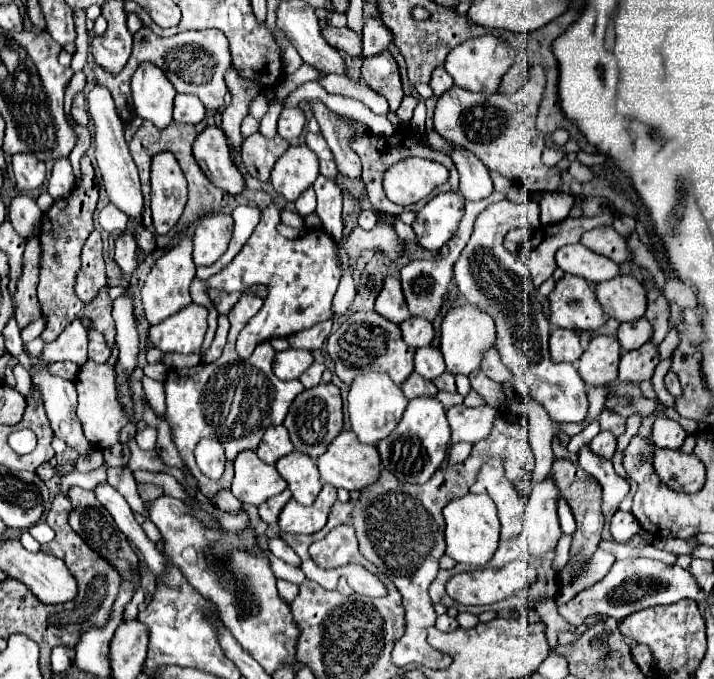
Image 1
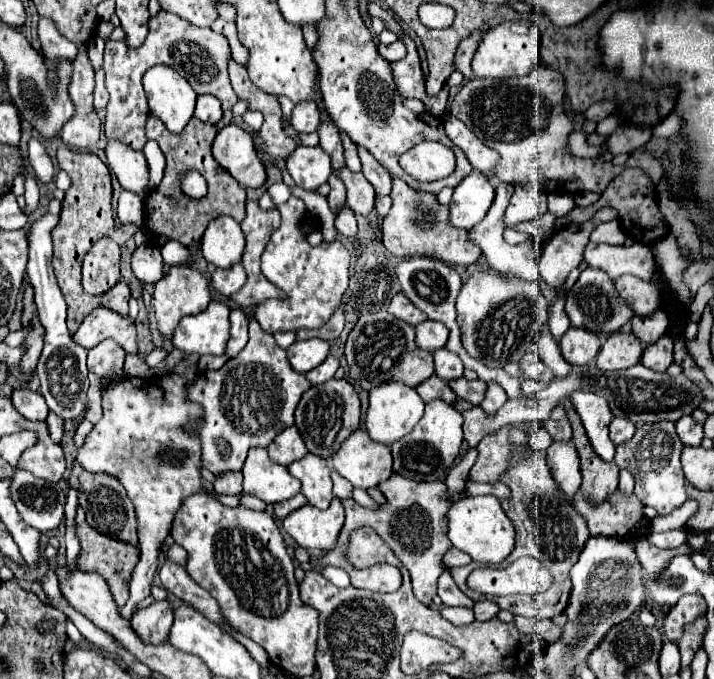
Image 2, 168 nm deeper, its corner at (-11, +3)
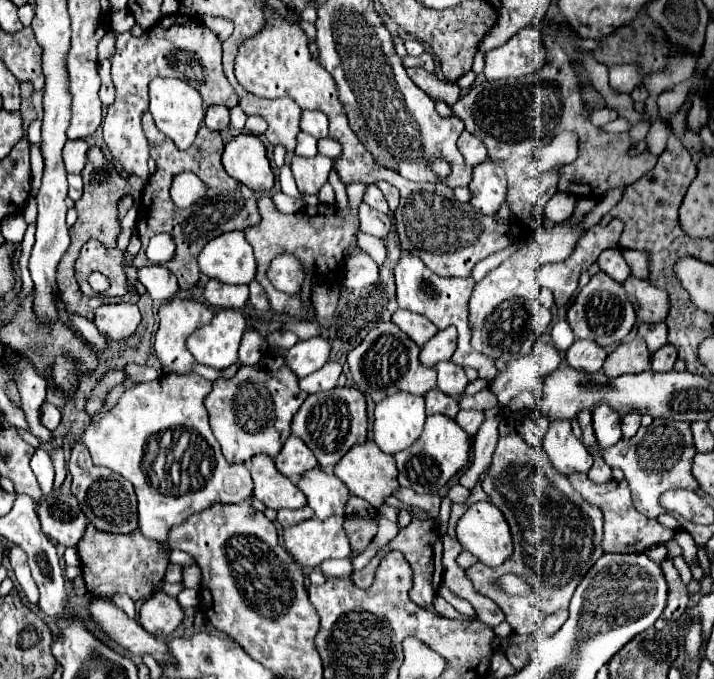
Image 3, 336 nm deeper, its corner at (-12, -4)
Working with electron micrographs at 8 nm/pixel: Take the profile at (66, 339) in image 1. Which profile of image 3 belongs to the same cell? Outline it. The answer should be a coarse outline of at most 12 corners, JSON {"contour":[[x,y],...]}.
{"contour":[[132,303],[102,305],[96,329],[112,341],[128,339],[140,325]]}

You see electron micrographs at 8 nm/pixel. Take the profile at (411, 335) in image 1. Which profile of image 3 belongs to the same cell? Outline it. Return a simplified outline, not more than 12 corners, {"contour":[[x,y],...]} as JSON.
{"contour":[[456,329],[438,331],[420,351],[420,363],[434,367],[456,351]]}

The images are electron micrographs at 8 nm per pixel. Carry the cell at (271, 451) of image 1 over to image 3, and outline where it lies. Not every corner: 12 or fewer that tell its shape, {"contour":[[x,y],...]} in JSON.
{"contour":[[296,435],[274,459],[282,475],[296,479],[318,465]]}

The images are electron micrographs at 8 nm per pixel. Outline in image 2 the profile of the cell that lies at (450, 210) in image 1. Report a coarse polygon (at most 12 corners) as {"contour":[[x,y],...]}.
{"contour":[[471,172],[451,200],[455,228],[477,226],[495,188]]}

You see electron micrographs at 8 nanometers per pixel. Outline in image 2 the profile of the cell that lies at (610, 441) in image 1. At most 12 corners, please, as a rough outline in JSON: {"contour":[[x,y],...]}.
{"contour":[[625,418],[609,424],[611,440],[617,444],[633,436],[635,424]]}

